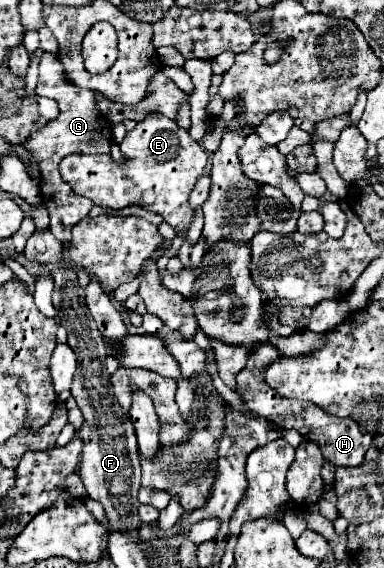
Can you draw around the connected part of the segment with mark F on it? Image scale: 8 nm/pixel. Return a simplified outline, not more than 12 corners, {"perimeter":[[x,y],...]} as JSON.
{"perimeter":[[50,231],[24,255],[54,277],[52,305],[76,353],[80,479],[110,525],[138,507],[130,417],[110,389],[108,347]]}

